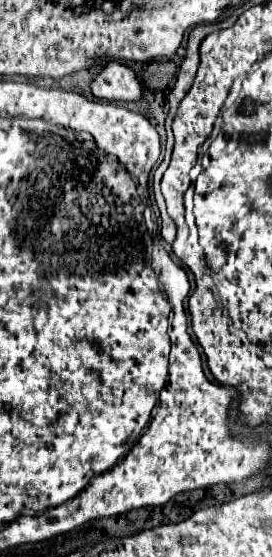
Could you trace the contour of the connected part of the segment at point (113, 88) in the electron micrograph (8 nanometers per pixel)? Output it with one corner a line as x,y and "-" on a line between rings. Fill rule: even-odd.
109,61
93,77
91,93
105,101
137,101
141,99
141,83
133,69
123,63

